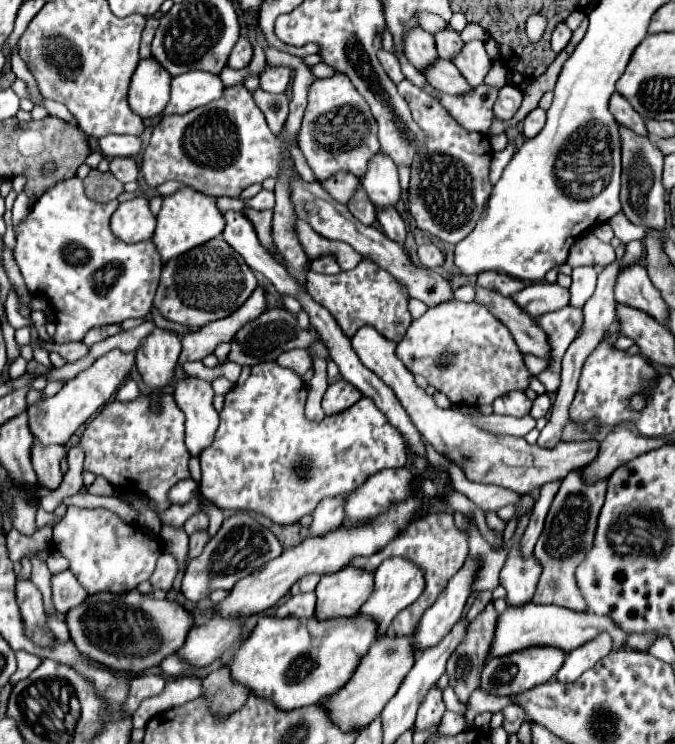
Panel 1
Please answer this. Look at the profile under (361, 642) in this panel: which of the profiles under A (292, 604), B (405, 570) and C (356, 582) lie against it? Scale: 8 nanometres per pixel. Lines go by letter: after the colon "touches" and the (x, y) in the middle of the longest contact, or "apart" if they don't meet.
A: touches (293, 616)
B: touches (372, 621)
C: touches (334, 617)

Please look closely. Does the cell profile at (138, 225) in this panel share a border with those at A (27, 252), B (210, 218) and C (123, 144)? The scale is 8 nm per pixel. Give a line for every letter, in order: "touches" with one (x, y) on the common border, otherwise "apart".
A: touches (116, 236)
B: touches (155, 227)
C: apart

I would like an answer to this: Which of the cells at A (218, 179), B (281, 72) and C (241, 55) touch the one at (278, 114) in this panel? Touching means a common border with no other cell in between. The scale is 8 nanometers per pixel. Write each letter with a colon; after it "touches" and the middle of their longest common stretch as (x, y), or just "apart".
A: touches (264, 115)
B: touches (270, 92)
C: apart

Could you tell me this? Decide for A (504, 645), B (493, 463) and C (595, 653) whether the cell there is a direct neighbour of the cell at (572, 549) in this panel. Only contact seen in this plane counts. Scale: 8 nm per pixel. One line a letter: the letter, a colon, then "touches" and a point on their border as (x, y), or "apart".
A: touches (558, 605)
B: touches (571, 472)
C: apart

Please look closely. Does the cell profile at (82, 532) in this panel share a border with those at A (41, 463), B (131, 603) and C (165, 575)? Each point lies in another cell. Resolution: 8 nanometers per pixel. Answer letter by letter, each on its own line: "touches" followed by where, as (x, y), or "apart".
A: apart
B: touches (112, 591)
C: touches (155, 565)

